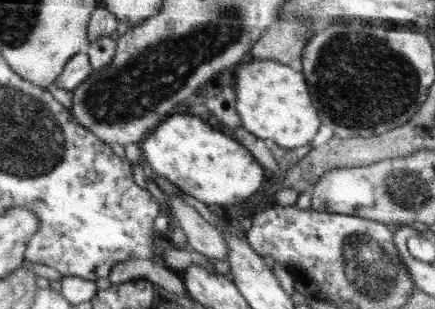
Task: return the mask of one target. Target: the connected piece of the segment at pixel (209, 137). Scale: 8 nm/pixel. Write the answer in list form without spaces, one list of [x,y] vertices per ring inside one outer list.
[[[171,114],[140,143],[140,150],[146,157],[153,172],[168,179],[184,194],[194,197],[211,208],[227,209],[245,203],[250,196],[262,190],[265,180],[264,168],[255,157],[234,137],[211,128],[200,116],[194,114]]]

